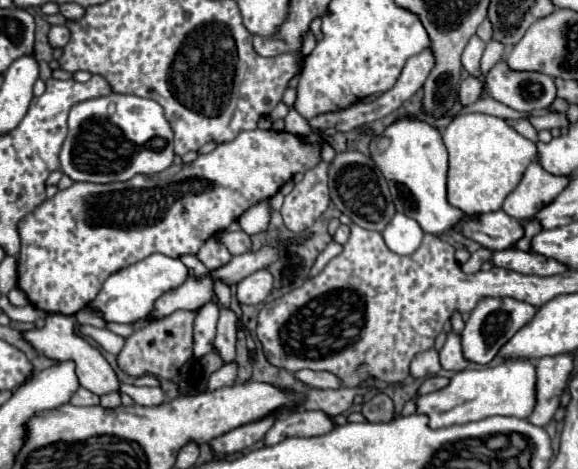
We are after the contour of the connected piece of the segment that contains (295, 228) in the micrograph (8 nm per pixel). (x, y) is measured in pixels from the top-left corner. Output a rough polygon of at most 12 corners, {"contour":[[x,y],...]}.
{"contour":[[321,161],[285,197],[281,215],[301,235],[329,207]]}

